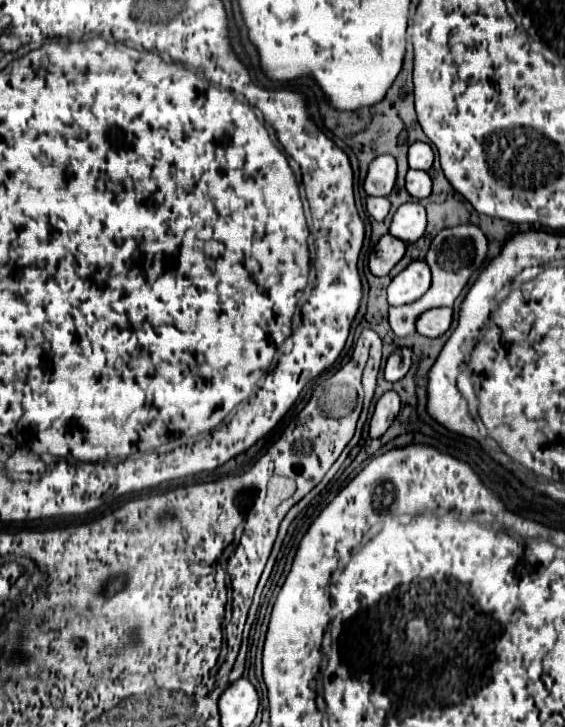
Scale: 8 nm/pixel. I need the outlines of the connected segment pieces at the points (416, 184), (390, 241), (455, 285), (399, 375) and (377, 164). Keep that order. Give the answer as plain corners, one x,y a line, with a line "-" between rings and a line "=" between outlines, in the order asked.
408,170
408,174
406,174
406,190
418,200
430,196
430,192
432,192
430,174
424,172
424,170
=
384,234
368,258
370,272
374,276
388,276
388,272
400,262
404,252
406,242
400,242
400,238
392,238
392,234
=
462,224
456,228
440,230
432,238
432,246
426,254
426,262
432,270
432,286
420,300
406,304
406,306
390,308
390,326
392,326
394,334
400,338
414,334
416,332
416,318
420,318
420,314
424,310
438,308
438,306
454,306
456,298
460,296
464,286
470,282
470,276
486,266
486,260
488,260
486,248
488,248
488,238
474,224
=
402,346
390,354
384,368
384,378
390,382
398,382
408,374
410,366
412,366
412,350
408,346
=
378,156
366,174
364,190
368,196
388,196
396,182
396,158

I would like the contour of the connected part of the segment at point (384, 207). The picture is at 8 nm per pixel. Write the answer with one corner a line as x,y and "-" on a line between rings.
368,198
366,208
368,208
368,214
374,220
382,222
388,216
388,212
390,212
390,200
388,198

